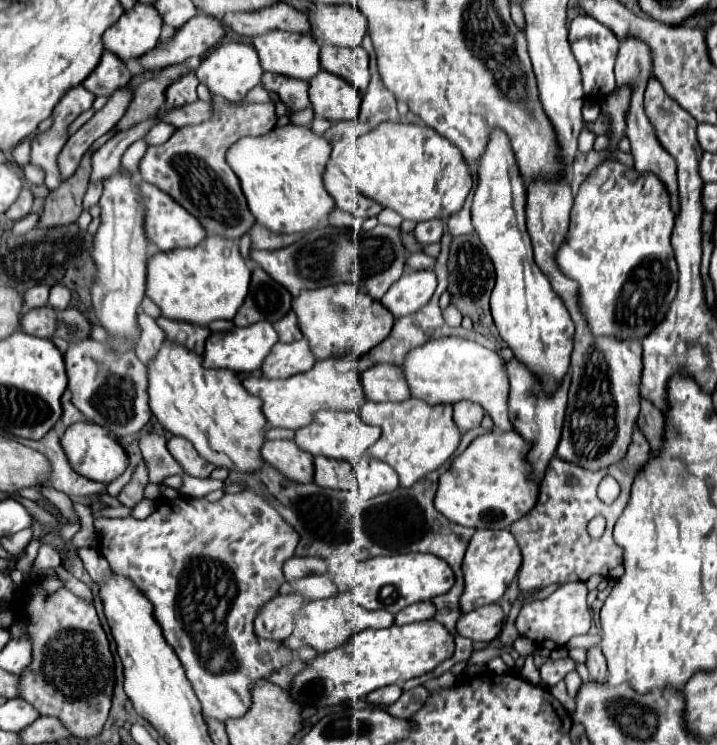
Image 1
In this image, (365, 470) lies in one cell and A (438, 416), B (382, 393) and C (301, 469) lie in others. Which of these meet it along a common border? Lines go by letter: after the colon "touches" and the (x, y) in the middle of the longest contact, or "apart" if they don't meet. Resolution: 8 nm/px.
A: touches (388, 465)
B: apart
C: apart

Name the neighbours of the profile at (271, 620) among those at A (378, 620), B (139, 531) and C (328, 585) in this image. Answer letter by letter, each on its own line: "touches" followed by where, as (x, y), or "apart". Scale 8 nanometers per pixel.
A: touches (296, 613)
B: touches (257, 615)
C: touches (301, 595)

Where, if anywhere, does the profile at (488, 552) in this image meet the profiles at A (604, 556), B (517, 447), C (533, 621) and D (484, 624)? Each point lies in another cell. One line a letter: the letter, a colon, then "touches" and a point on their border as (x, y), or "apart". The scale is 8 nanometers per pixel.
A: touches (519, 548)
B: touches (492, 528)
C: apart
D: touches (479, 607)

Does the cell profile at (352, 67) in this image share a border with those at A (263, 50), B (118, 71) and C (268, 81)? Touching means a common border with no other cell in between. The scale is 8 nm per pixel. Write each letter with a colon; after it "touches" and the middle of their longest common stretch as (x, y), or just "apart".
A: touches (319, 58)
B: apart
C: apart

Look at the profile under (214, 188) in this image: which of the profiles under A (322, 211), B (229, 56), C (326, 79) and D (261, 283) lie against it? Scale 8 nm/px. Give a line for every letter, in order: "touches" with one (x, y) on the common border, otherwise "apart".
A: touches (236, 174)
B: touches (223, 98)
C: apart
D: apart

